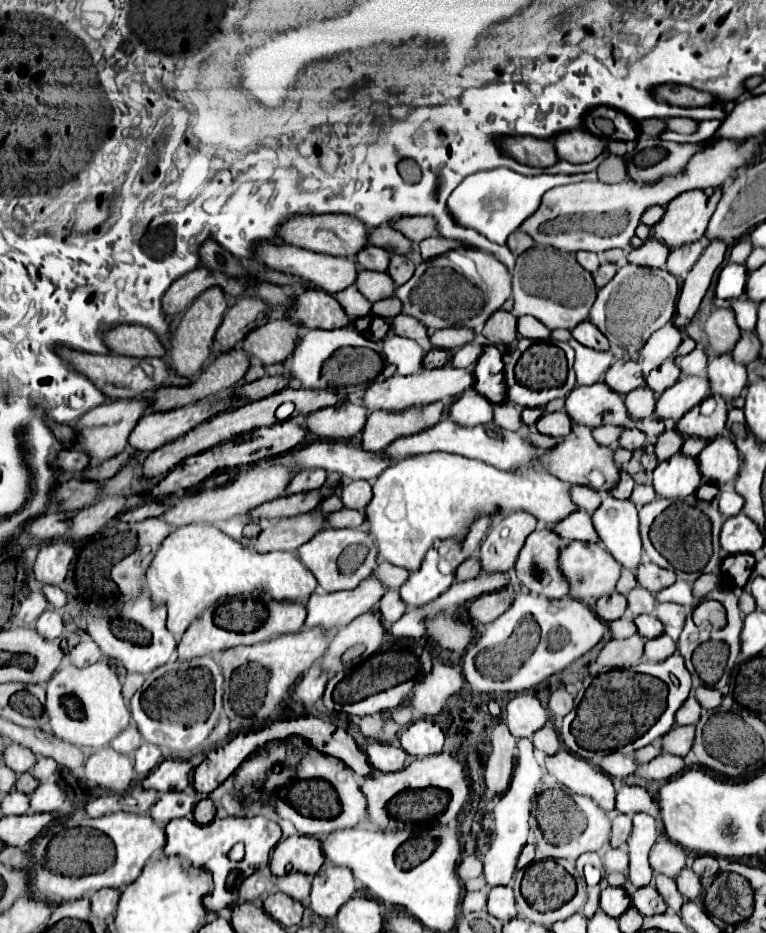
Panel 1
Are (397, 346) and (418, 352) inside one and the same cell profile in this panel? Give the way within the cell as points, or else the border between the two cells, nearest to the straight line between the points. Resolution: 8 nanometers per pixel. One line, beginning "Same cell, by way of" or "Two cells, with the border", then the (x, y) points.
Same cell, by way of (405, 353)

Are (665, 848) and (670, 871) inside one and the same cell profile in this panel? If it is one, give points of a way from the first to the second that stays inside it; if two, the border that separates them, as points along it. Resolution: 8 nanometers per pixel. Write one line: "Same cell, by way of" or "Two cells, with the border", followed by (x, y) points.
Same cell, by way of (671, 860)

